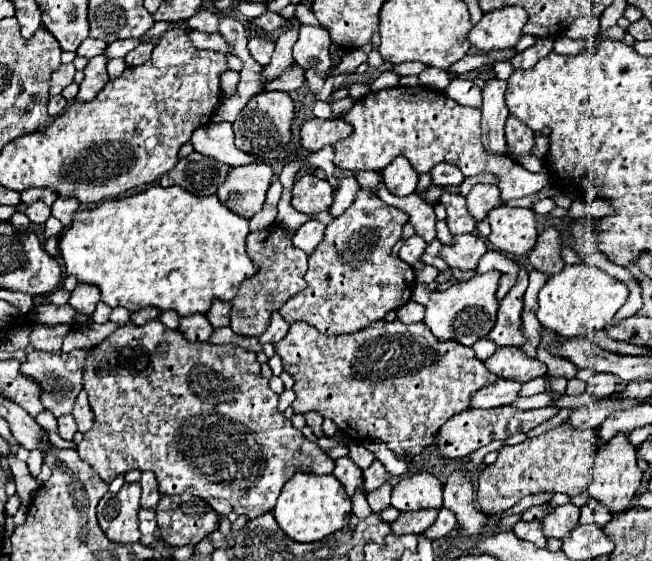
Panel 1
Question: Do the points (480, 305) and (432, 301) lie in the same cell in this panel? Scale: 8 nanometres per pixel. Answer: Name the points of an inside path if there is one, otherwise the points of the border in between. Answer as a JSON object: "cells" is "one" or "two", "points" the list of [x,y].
{"cells":"one","points":[[458,296]]}

